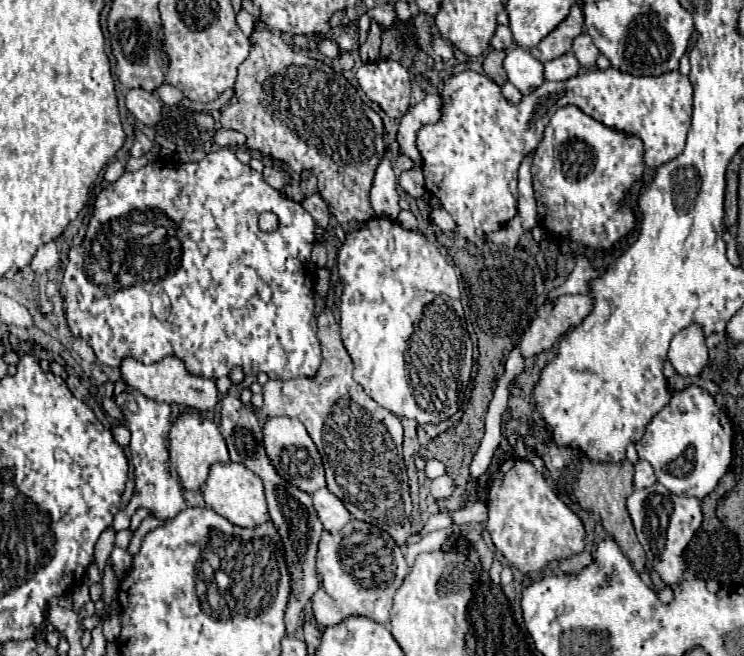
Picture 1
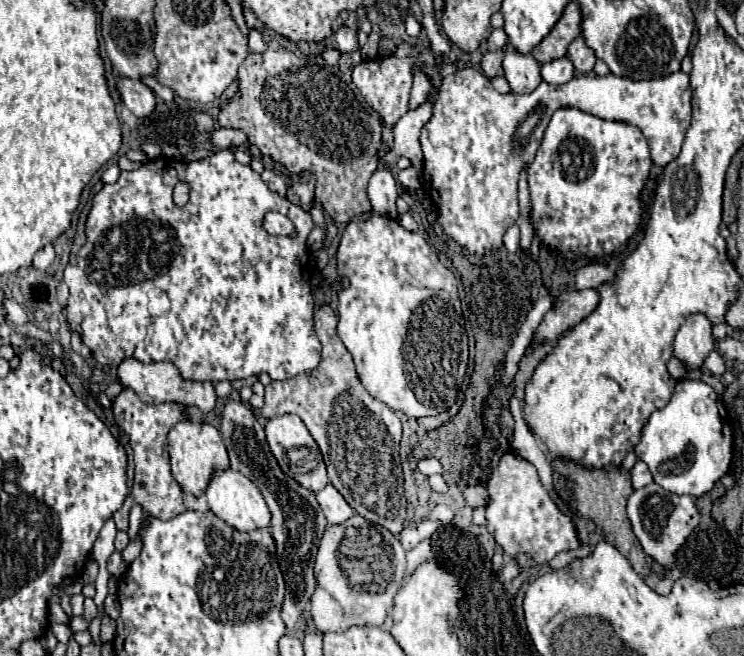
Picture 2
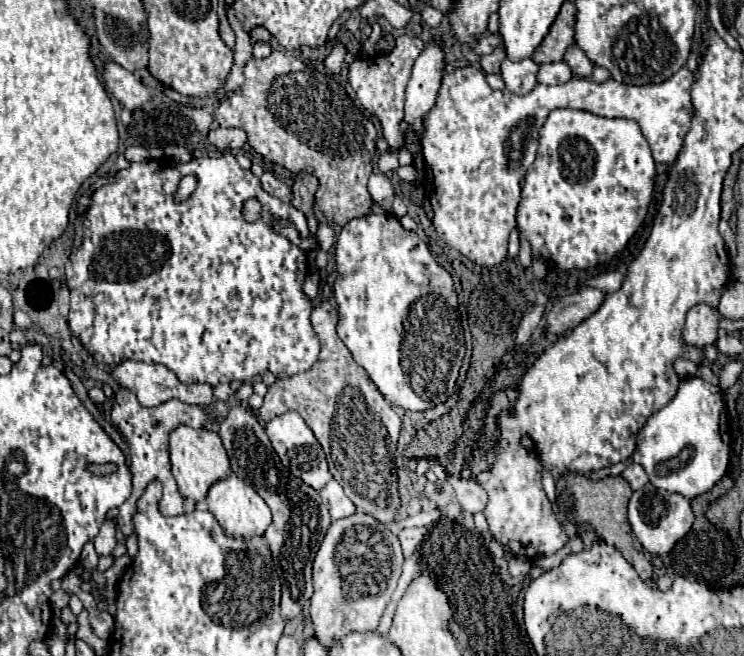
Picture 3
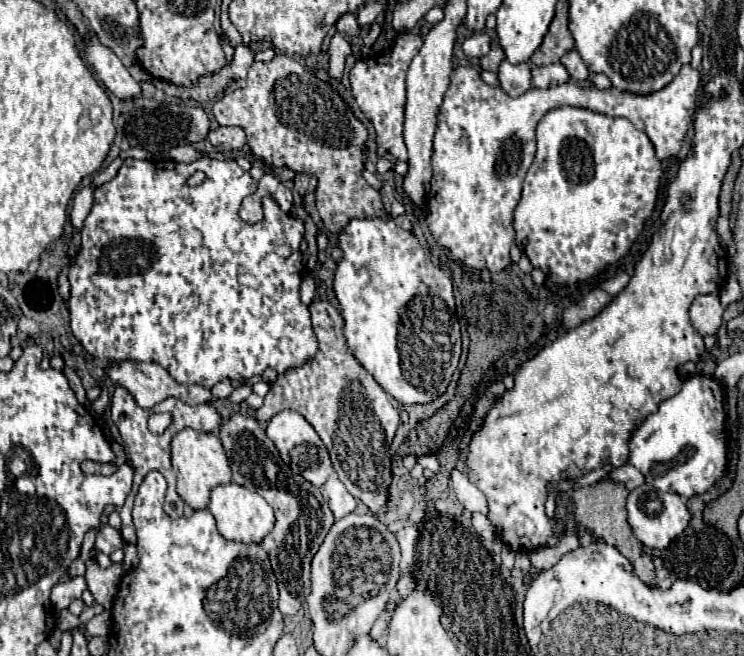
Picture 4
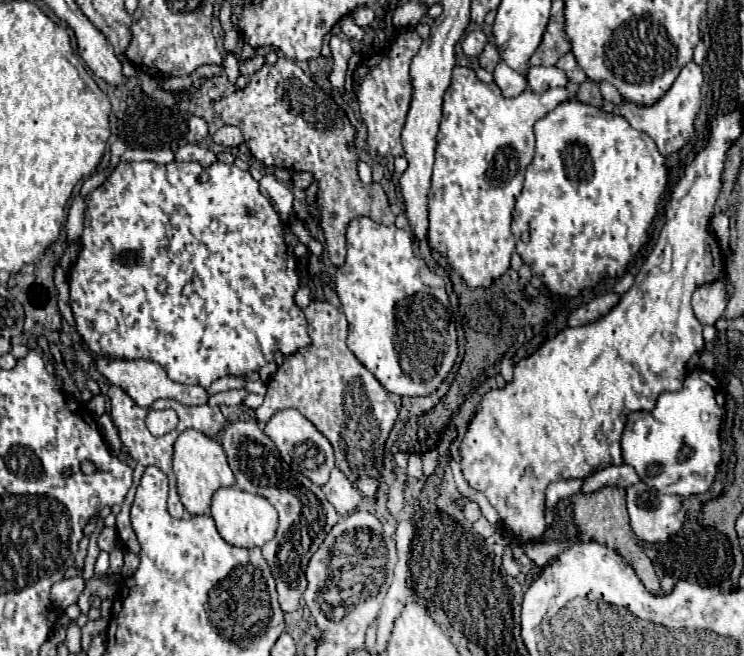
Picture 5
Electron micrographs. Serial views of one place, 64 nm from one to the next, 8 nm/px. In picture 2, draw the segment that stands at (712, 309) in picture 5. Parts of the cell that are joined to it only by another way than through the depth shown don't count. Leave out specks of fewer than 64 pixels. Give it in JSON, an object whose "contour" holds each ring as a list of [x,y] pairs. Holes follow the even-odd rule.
{"contour":[[[690,316],[674,338],[674,358],[682,362],[688,372],[702,368],[706,356],[714,348],[712,324],[704,316]]]}

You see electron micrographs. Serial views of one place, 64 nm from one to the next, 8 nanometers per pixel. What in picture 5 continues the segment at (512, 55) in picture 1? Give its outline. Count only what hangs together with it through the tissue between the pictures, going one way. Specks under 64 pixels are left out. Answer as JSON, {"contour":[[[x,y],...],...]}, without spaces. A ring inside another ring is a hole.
{"contour":[[[500,62],[494,70],[494,82],[498,84],[498,88],[502,90],[504,96],[514,98],[518,94],[522,94],[528,88],[528,80],[524,74],[512,70],[508,64]]]}

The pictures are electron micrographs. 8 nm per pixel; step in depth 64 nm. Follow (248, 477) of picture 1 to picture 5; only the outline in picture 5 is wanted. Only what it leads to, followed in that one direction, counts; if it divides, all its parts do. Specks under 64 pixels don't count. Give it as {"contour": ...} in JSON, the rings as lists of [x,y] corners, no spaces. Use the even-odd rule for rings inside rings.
{"contour":[[[226,486],[226,488],[218,488],[212,496],[212,506],[210,506],[210,514],[216,522],[216,528],[220,532],[220,536],[234,546],[242,546],[242,548],[262,548],[276,532],[276,524],[278,524],[278,512],[274,510],[274,506],[264,500],[262,496],[250,494],[240,490],[238,486]]]}

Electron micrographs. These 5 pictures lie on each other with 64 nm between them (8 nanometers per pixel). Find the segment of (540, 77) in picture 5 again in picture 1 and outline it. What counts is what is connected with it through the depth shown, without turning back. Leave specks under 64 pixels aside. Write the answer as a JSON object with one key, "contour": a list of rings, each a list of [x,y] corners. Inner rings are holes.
{"contour":[[[572,52],[546,62],[544,68],[546,68],[544,70],[544,78],[556,80],[556,82],[564,82],[564,80],[568,80],[568,78],[572,78],[572,76],[576,76],[580,72],[578,58]]]}

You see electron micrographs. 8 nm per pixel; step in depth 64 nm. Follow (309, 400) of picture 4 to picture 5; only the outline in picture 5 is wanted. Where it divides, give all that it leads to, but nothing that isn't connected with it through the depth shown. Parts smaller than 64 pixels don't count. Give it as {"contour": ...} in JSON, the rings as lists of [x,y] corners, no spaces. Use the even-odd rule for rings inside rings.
{"contour":[[[312,300],[310,306],[304,310],[308,320],[308,332],[312,336],[312,348],[304,348],[300,356],[292,356],[292,360],[284,360],[284,364],[278,366],[278,372],[268,382],[268,392],[264,396],[264,404],[256,408],[256,418],[260,424],[266,424],[276,412],[286,408],[296,408],[302,416],[306,416],[318,432],[322,432],[328,442],[334,448],[334,458],[338,470],[354,484],[354,488],[368,500],[374,502],[380,480],[382,480],[382,468],[384,468],[384,444],[390,436],[390,430],[394,428],[394,422],[398,418],[398,408],[390,400],[388,392],[382,388],[382,384],[374,378],[372,372],[368,372],[362,362],[350,352],[346,344],[346,316],[338,308],[334,308],[326,300]]]}

